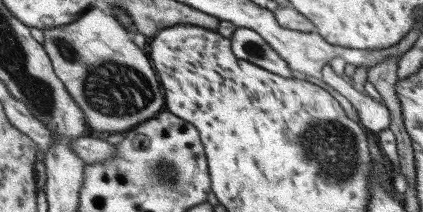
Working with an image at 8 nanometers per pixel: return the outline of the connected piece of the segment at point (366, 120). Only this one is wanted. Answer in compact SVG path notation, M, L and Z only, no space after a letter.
M329 62L321 68L321 80L338 91L352 106L358 115L358 123L374 136L388 128L389 109L383 101L375 101L373 97L355 90L351 84L337 76L329 66Z

